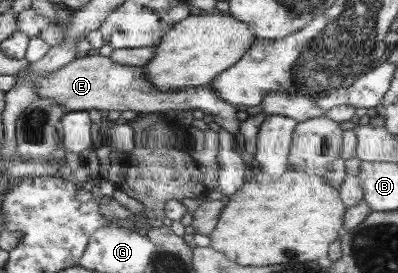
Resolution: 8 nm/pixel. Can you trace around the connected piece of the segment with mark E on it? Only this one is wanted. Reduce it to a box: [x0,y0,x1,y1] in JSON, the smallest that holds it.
[34,55,240,134]

